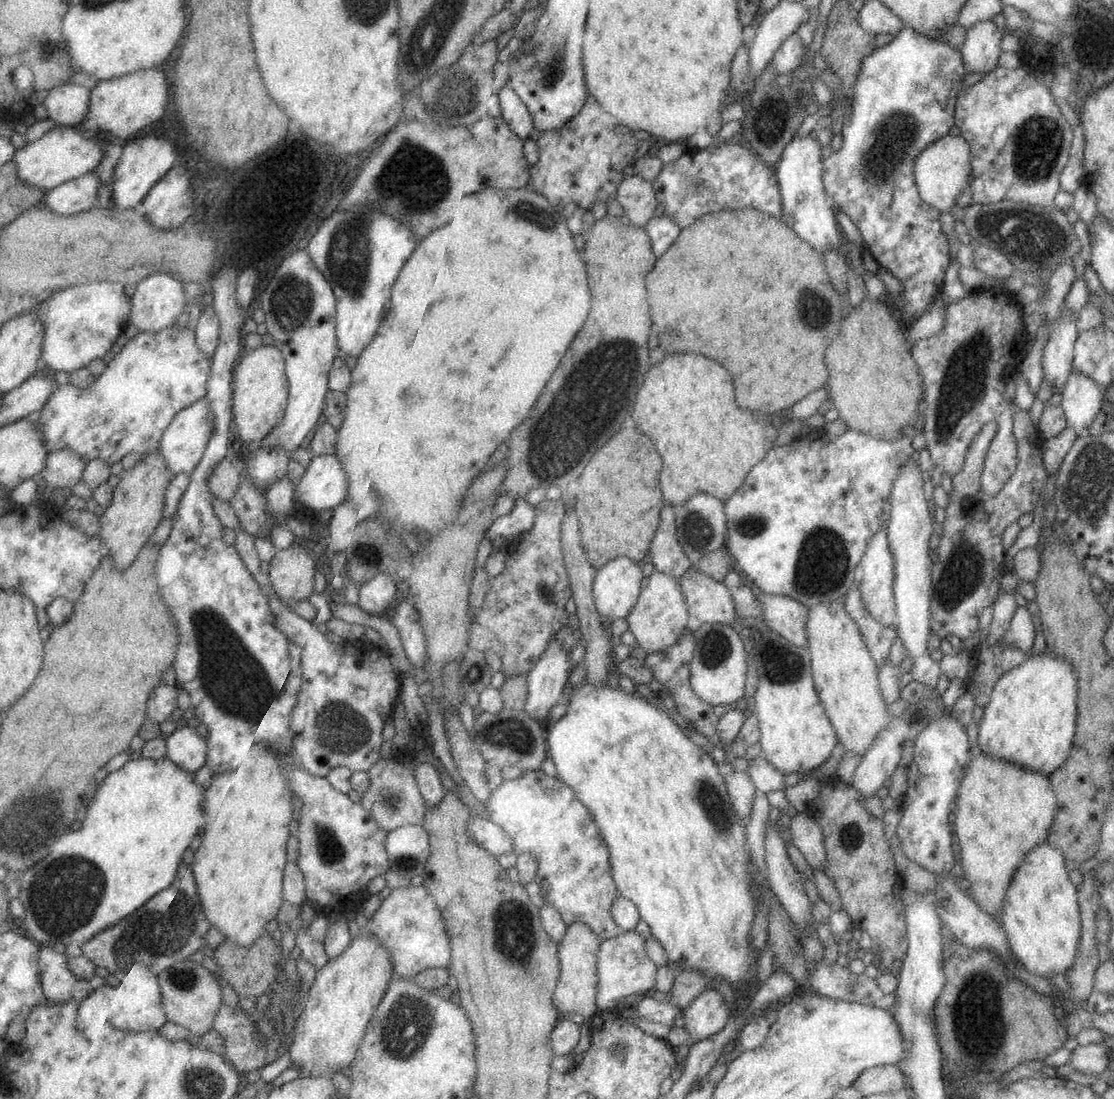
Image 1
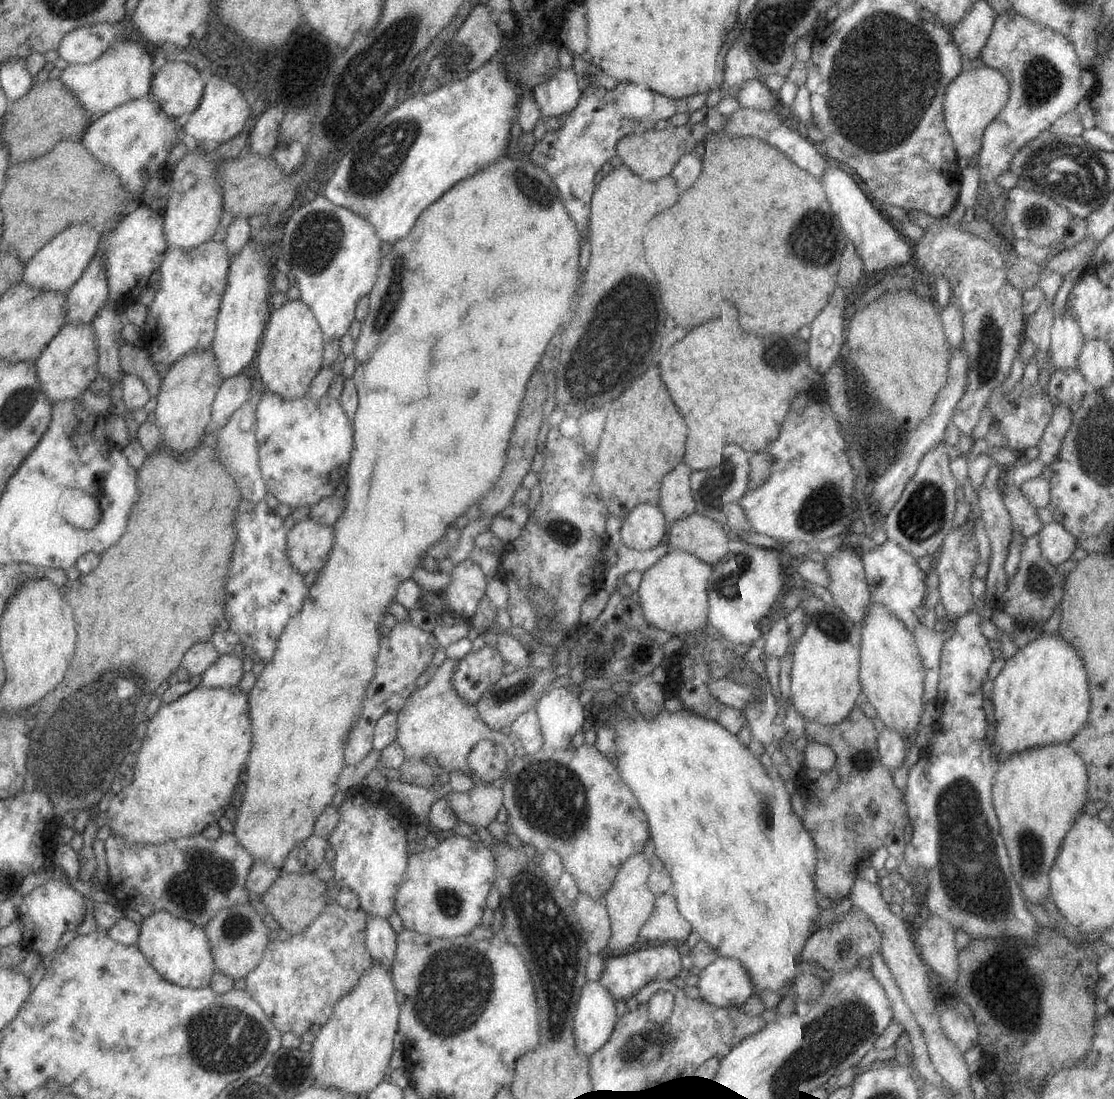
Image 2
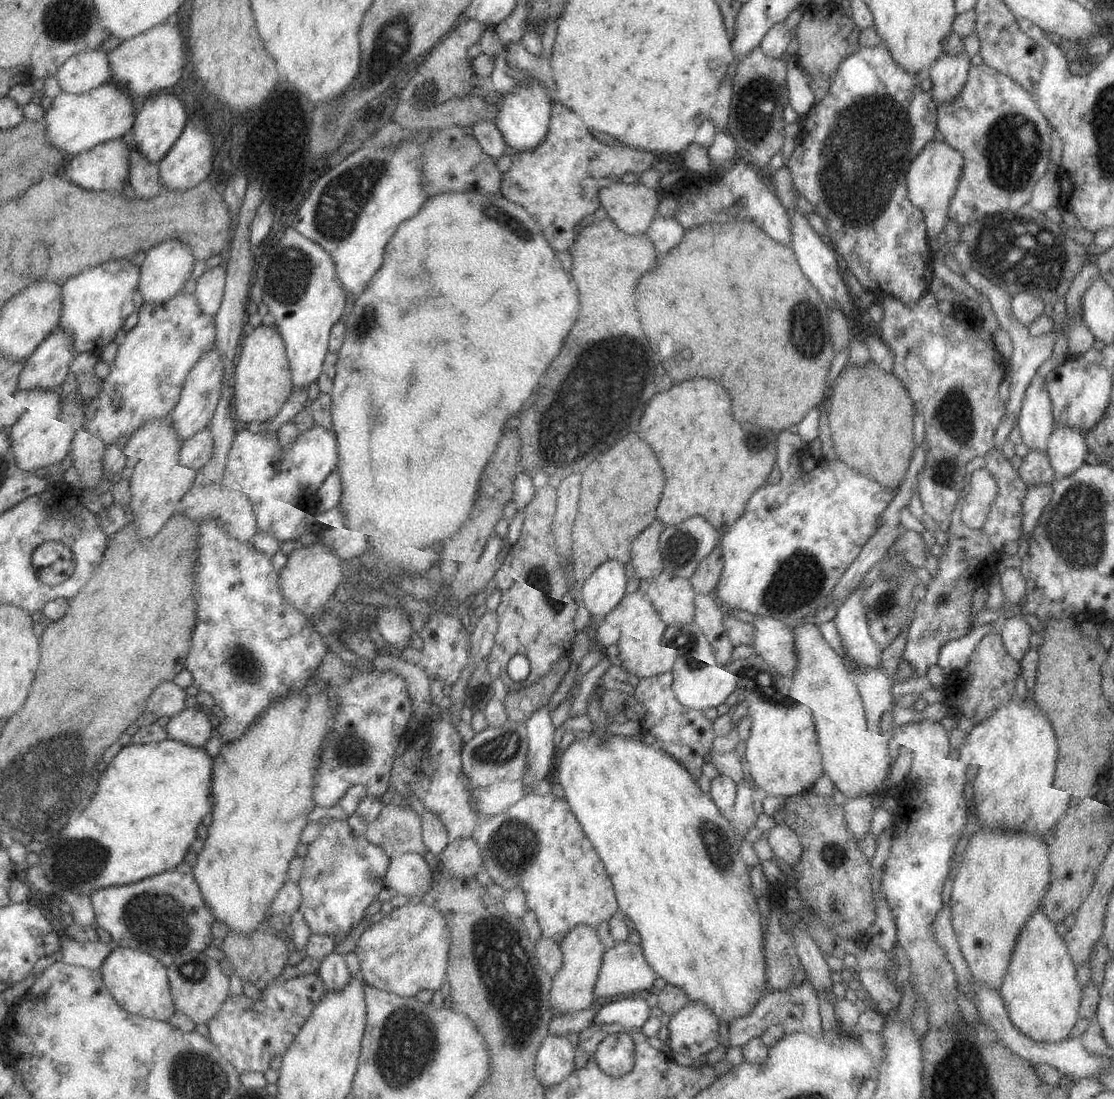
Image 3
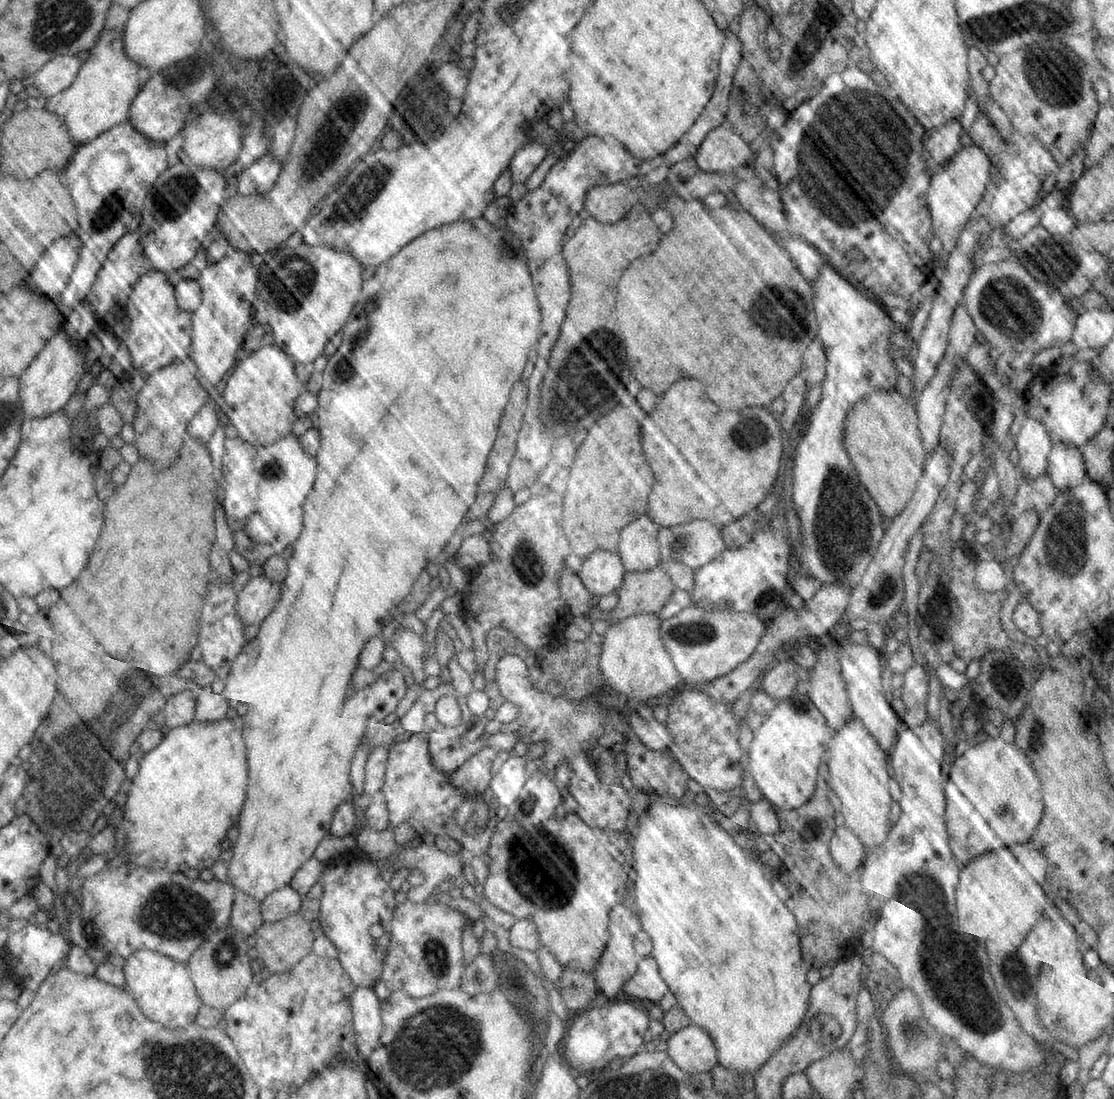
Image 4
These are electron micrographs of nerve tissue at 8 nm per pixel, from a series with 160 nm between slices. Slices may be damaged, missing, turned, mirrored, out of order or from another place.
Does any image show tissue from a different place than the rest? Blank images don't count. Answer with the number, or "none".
none

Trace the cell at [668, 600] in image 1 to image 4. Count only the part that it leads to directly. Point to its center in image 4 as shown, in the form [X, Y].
[633, 662]

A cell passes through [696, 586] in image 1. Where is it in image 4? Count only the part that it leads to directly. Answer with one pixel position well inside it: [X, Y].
[641, 592]

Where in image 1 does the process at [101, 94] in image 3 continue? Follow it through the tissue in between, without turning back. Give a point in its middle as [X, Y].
[64, 153]

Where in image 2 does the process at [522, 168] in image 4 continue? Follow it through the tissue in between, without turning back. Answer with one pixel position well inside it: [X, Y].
[559, 95]

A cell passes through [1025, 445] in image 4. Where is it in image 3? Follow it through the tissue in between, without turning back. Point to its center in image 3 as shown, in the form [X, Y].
[1035, 425]

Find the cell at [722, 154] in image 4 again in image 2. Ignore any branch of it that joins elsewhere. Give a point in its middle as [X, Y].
[739, 66]

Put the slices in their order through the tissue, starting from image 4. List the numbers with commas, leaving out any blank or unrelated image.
4, 2, 3, 1

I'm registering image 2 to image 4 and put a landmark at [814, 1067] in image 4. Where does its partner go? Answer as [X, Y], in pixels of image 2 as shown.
[838, 982]

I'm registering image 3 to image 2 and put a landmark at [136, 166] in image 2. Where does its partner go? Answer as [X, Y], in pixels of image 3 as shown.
[122, 199]

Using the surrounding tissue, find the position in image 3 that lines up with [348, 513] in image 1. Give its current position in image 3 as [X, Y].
[352, 479]

